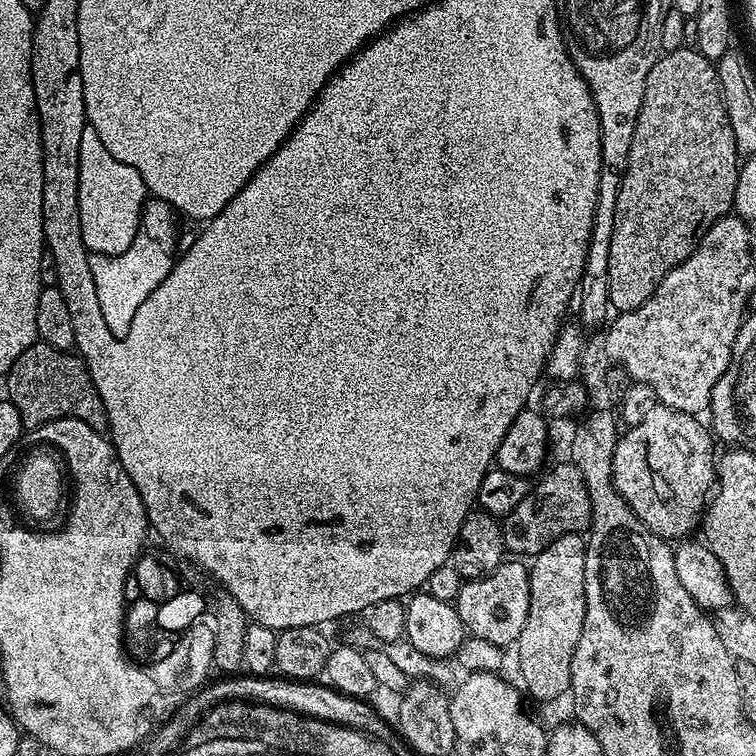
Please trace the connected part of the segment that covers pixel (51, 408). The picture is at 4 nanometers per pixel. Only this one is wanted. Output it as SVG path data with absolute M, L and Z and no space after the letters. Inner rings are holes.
M43 342L31 344L22 354L18 354L14 366L10 366L6 383L8 383L6 398L18 410L25 429L35 430L44 424L49 424L55 420L65 420L66 418L86 422L86 426L90 426L99 432L104 432L108 427L106 406L102 406L102 398L90 378L88 367L84 365L84 361L80 359L79 355L73 354L71 351L55 349L54 346Z

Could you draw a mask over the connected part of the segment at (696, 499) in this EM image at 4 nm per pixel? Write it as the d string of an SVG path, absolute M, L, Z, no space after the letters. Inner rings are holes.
M657 402L654 410L642 418L640 424L631 425L621 435L614 450L612 477L618 494L634 510L634 514L656 536L662 536L672 542L677 538L688 538L697 531L702 520L702 513L710 499L716 482L717 453L712 453L714 436L709 425L693 413L674 410L670 406Z

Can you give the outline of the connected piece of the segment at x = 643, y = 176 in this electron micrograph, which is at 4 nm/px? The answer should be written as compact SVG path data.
M685 46L674 50L673 52L664 52L659 60L654 62L654 66L650 70L650 74L646 74L646 94L642 94L642 110L638 110L638 126L634 126L634 142L630 142L630 162L626 166L626 174L620 183L618 190L618 202L614 206L614 238L610 238L610 305L617 313L629 312L638 306L642 306L656 292L656 287L662 282L662 278L666 274L670 274L670 270L674 270L674 266L678 266L682 262L686 262L686 258L690 258L690 254L694 254L694 250L700 245L700 240L706 234L706 230L710 230L710 226L714 226L714 222L718 222L718 218L729 215L733 211L736 202L736 183L738 182L738 174L740 173L741 161L736 155L736 145L734 144L734 130L730 130L730 118L726 114L726 106L724 99L720 93L720 79L716 77L716 66L711 60L707 60L701 52L696 51L695 47Z

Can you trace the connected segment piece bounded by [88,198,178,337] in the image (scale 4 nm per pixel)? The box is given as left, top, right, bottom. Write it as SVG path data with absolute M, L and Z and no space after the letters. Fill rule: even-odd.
M155 198L144 201L140 209L134 242L122 254L107 256L91 254L88 258L90 278L94 278L94 294L98 294L98 306L102 310L102 318L110 334L124 336L128 332L130 322L134 322L134 314L138 314L138 306L162 286L166 274L170 274L172 265L178 259L176 248L176 220L178 213L166 202Z

